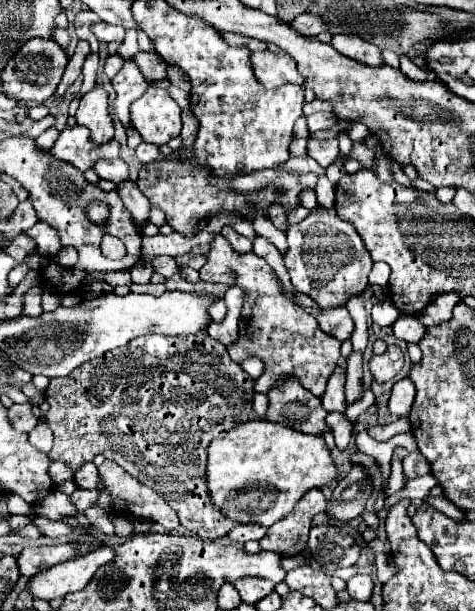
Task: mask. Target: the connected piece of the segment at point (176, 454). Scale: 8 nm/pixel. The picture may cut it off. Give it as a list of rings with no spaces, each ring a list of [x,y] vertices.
[[[205,330],[183,338],[147,334],[119,350],[111,350],[111,354],[93,358],[75,368],[67,378],[51,378],[45,390],[51,406],[47,422],[55,436],[49,458],[67,462],[75,474],[85,462],[103,454],[159,492],[177,512],[185,530],[203,540],[217,540],[227,536],[237,522],[223,518],[223,512],[215,510],[211,494],[207,494],[207,446],[213,438],[231,430],[231,426],[249,420],[253,414],[253,394],[253,380],[231,360],[227,348]]]

